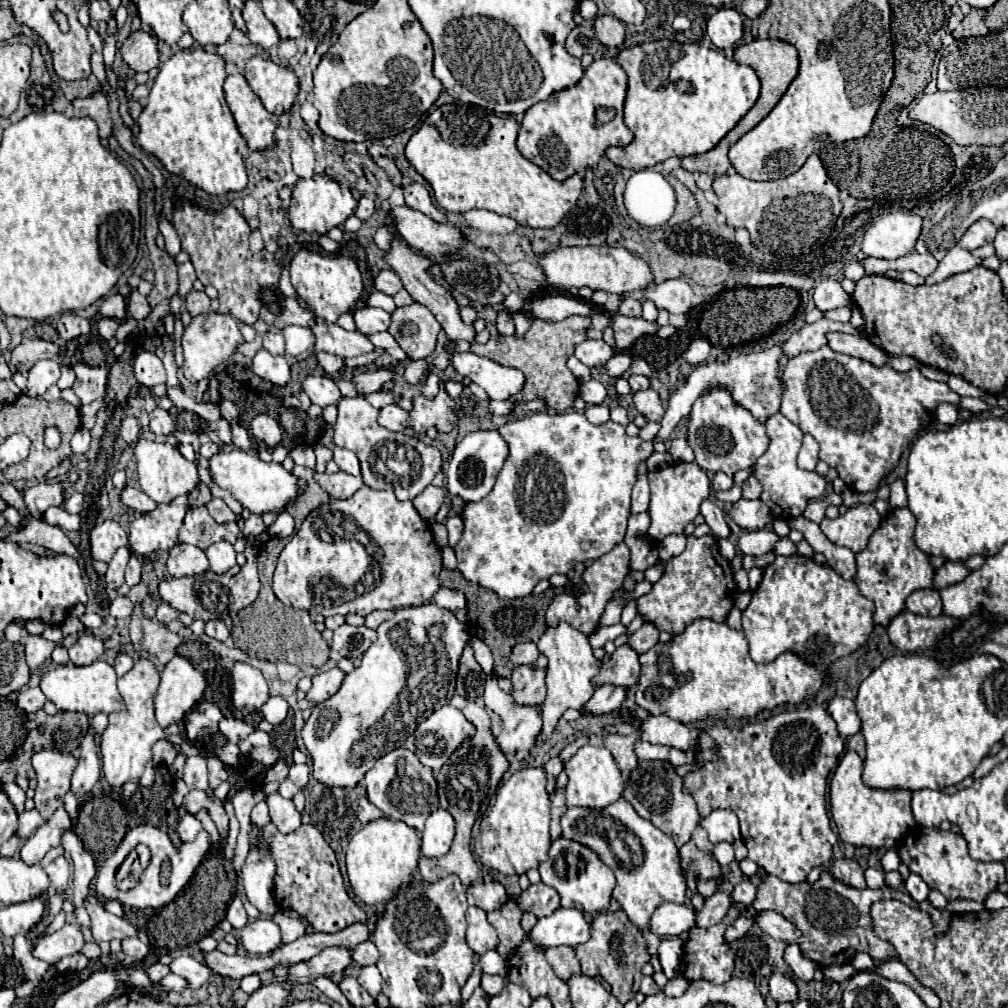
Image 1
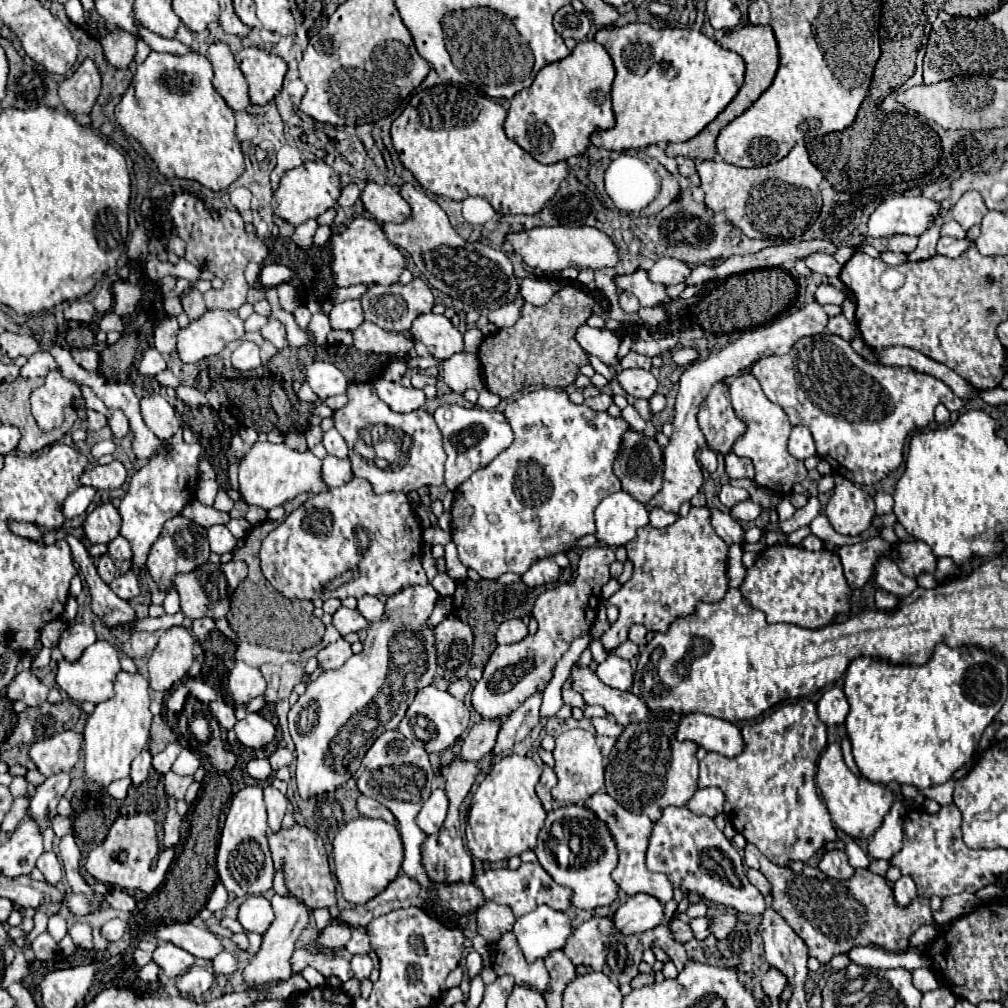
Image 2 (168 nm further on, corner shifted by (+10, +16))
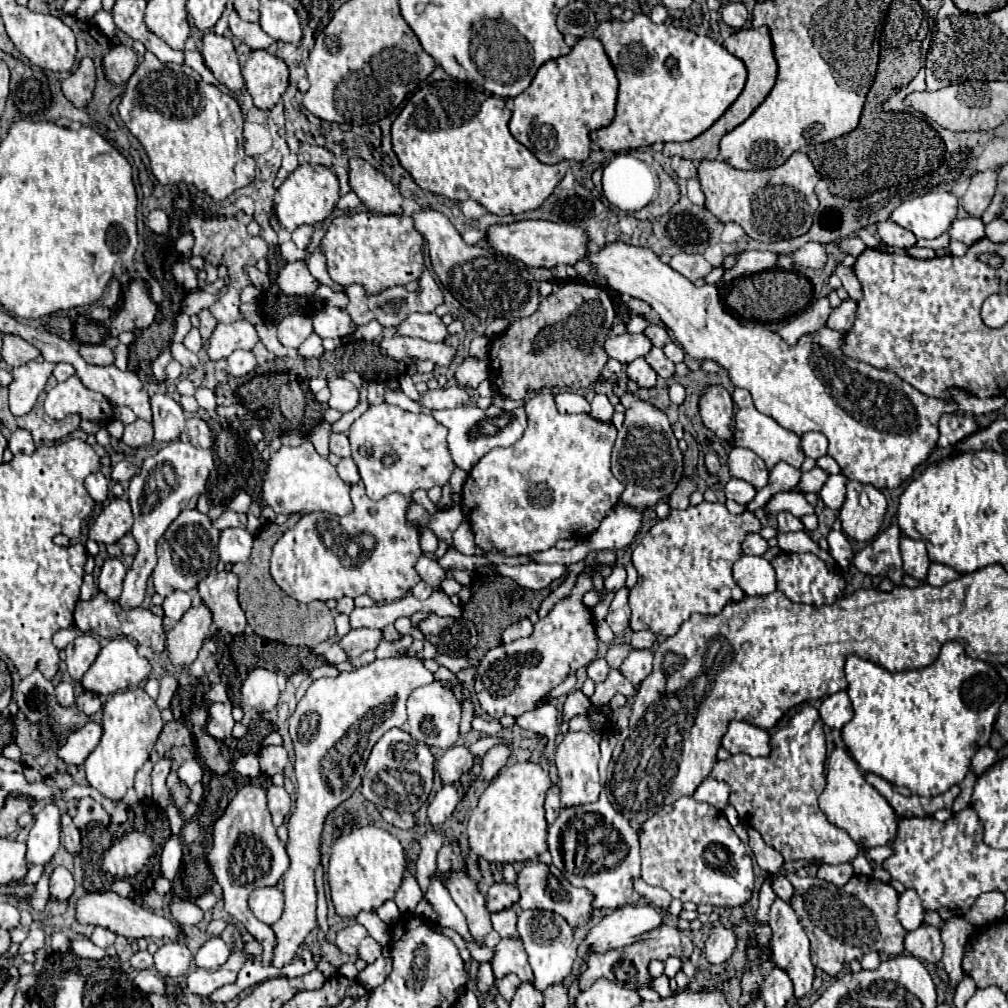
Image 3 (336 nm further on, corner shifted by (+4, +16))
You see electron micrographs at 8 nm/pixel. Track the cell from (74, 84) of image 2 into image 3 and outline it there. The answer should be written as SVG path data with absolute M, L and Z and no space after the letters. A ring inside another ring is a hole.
M83 58L79 68L63 82L63 94L73 106L85 108L93 98L95 84L97 84L97 76L95 76L93 60Z

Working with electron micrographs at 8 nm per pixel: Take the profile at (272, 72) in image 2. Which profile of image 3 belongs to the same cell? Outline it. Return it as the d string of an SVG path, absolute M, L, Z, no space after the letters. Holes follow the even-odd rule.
M251 50L239 56L239 64L253 104L261 110L273 108L289 84L287 64L267 50Z

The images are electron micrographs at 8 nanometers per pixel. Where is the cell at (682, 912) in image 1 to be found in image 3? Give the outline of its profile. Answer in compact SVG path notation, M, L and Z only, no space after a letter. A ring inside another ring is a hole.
M629 904L617 908L615 912L605 916L595 928L591 928L585 942L597 952L607 952L609 948L621 948L639 942L641 934L651 932L661 924L663 916L655 906Z

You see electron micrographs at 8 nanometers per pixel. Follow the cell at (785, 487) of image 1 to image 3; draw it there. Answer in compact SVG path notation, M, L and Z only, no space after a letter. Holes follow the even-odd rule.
M735 388L733 392L733 402L737 402L737 414L735 414L735 432L733 432L733 444L735 446L743 446L743 448L749 448L753 450L769 470L775 468L775 464L779 462L787 462L791 464L793 468L801 468L803 460L805 460L805 454L801 452L799 448L799 436L785 430L783 426L779 426L771 416L765 416L761 414L753 400L751 400L751 394L745 390L745 388Z

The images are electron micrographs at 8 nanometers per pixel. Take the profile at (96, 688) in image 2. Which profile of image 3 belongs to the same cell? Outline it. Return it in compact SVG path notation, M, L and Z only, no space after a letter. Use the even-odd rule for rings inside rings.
M127 638L109 640L87 674L81 678L81 686L87 692L109 696L117 690L137 686L151 674L151 666L141 658L135 646Z

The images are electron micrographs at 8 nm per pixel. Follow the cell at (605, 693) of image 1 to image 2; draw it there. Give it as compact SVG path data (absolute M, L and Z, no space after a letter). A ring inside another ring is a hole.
M607 656L603 664L597 668L597 676L603 684L617 688L617 690L629 690L633 684L633 668L627 660L617 656Z

